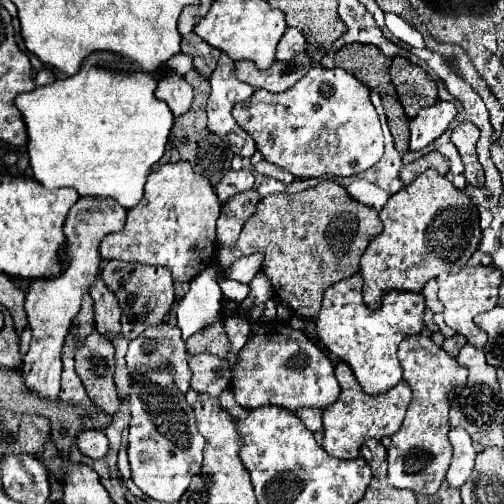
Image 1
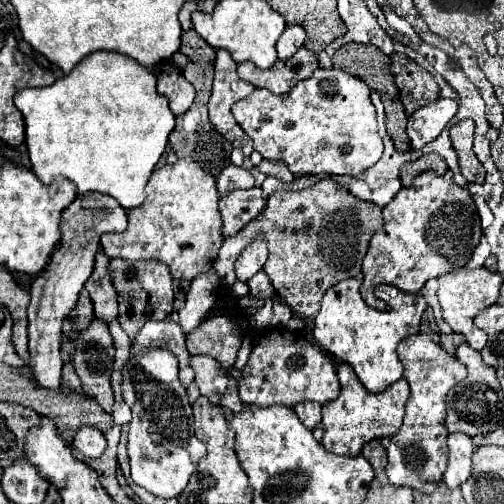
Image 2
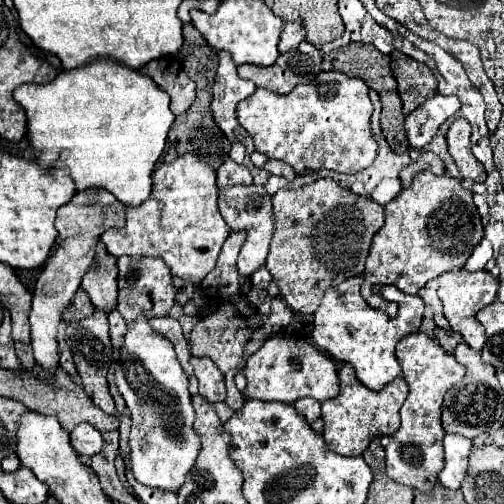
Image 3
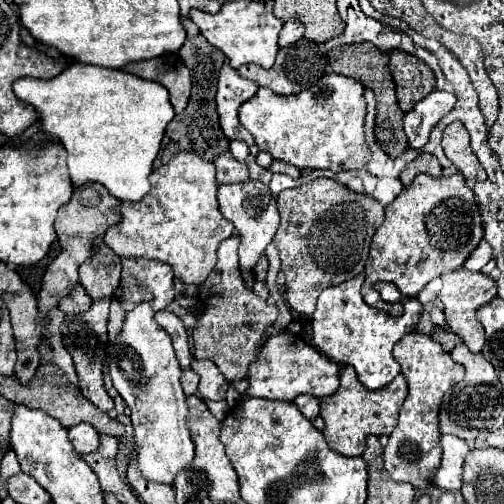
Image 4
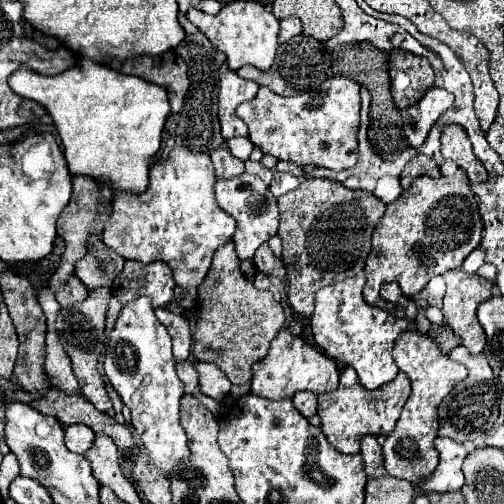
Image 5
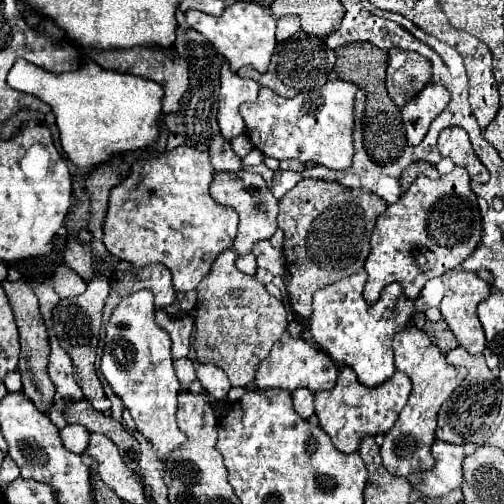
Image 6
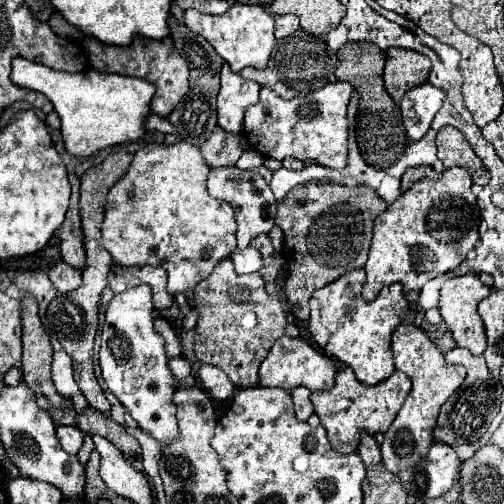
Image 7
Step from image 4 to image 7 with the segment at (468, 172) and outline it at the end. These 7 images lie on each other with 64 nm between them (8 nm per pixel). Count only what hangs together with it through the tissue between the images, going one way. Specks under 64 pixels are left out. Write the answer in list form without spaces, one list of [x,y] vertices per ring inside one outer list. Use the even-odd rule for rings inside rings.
[[[444,126],[438,136],[436,136],[436,144],[438,144],[438,158],[450,168],[450,166],[462,166],[472,174],[474,184],[488,184],[490,182],[490,172],[484,168],[482,160],[474,154],[474,150],[470,148],[468,140],[464,140],[466,136],[452,128],[452,126]]]

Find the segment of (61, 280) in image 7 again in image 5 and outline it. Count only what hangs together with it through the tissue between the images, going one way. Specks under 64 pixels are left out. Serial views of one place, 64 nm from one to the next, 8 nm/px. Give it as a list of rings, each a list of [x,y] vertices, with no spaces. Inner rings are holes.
[[[72,276],[72,280],[68,280],[68,284],[64,288],[60,288],[60,292],[56,292],[56,300],[62,306],[82,302],[82,300],[86,300],[86,296],[88,296],[88,290],[84,288],[84,284],[80,284],[80,280],[76,276]]]

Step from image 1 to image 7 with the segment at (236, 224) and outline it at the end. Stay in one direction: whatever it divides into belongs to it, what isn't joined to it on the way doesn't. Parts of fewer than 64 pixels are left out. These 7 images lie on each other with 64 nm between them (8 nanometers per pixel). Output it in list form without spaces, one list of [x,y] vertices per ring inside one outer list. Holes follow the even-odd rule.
[[[210,168],[208,174],[208,192],[224,202],[230,202],[236,220],[238,220],[238,248],[246,248],[252,238],[260,234],[268,234],[274,228],[274,218],[276,218],[276,198],[266,184],[266,180],[260,176],[256,170],[240,170],[240,168]]]

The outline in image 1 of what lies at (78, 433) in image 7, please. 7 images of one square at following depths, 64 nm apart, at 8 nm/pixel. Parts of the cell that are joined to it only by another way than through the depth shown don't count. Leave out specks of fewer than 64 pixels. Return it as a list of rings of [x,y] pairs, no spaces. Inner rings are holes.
[[[84,430],[78,434],[78,450],[92,460],[104,458],[108,452],[108,438],[102,430]]]

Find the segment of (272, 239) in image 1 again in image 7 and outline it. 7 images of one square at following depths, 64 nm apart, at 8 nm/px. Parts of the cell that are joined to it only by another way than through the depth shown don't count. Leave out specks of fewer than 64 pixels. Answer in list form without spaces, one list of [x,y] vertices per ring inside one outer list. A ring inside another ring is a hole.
[[[306,182],[280,200],[276,224],[284,230],[284,258],[288,264],[284,292],[298,320],[308,320],[308,300],[314,290],[366,264],[372,226],[384,210],[386,202],[368,186],[350,188],[342,184]],[[230,256],[224,258],[214,272],[196,288],[196,338],[194,352],[202,364],[222,368],[234,386],[258,386],[258,366],[266,358],[272,344],[284,334],[286,314],[280,298],[272,298],[264,290],[260,274],[236,274]]]

